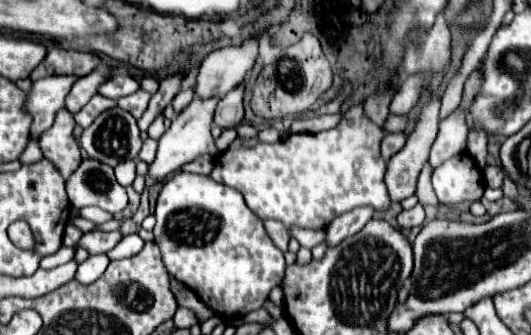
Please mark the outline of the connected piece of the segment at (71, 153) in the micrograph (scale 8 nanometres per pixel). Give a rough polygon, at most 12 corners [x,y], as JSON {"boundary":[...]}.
{"boundary":[[69,111],[55,115],[39,137],[43,157],[65,179],[81,163]]}

